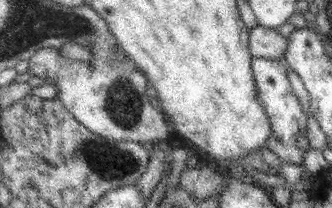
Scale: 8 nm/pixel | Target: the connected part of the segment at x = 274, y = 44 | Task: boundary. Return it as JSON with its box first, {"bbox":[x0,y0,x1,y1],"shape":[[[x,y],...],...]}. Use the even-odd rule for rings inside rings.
{"bbox":[248,25,287,59],"shape":[[[257,25],[249,30],[248,51],[254,58],[278,59],[284,54],[287,38],[281,36],[274,29]]]}

